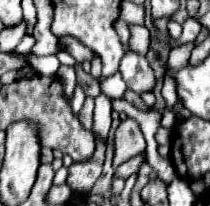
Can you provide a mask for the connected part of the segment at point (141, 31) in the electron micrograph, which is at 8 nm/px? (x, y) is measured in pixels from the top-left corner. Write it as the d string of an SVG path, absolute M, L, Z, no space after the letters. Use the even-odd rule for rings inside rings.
M130 25L130 49L134 49L136 53L146 55L148 53L148 45L150 45L150 33L146 27L140 25Z

